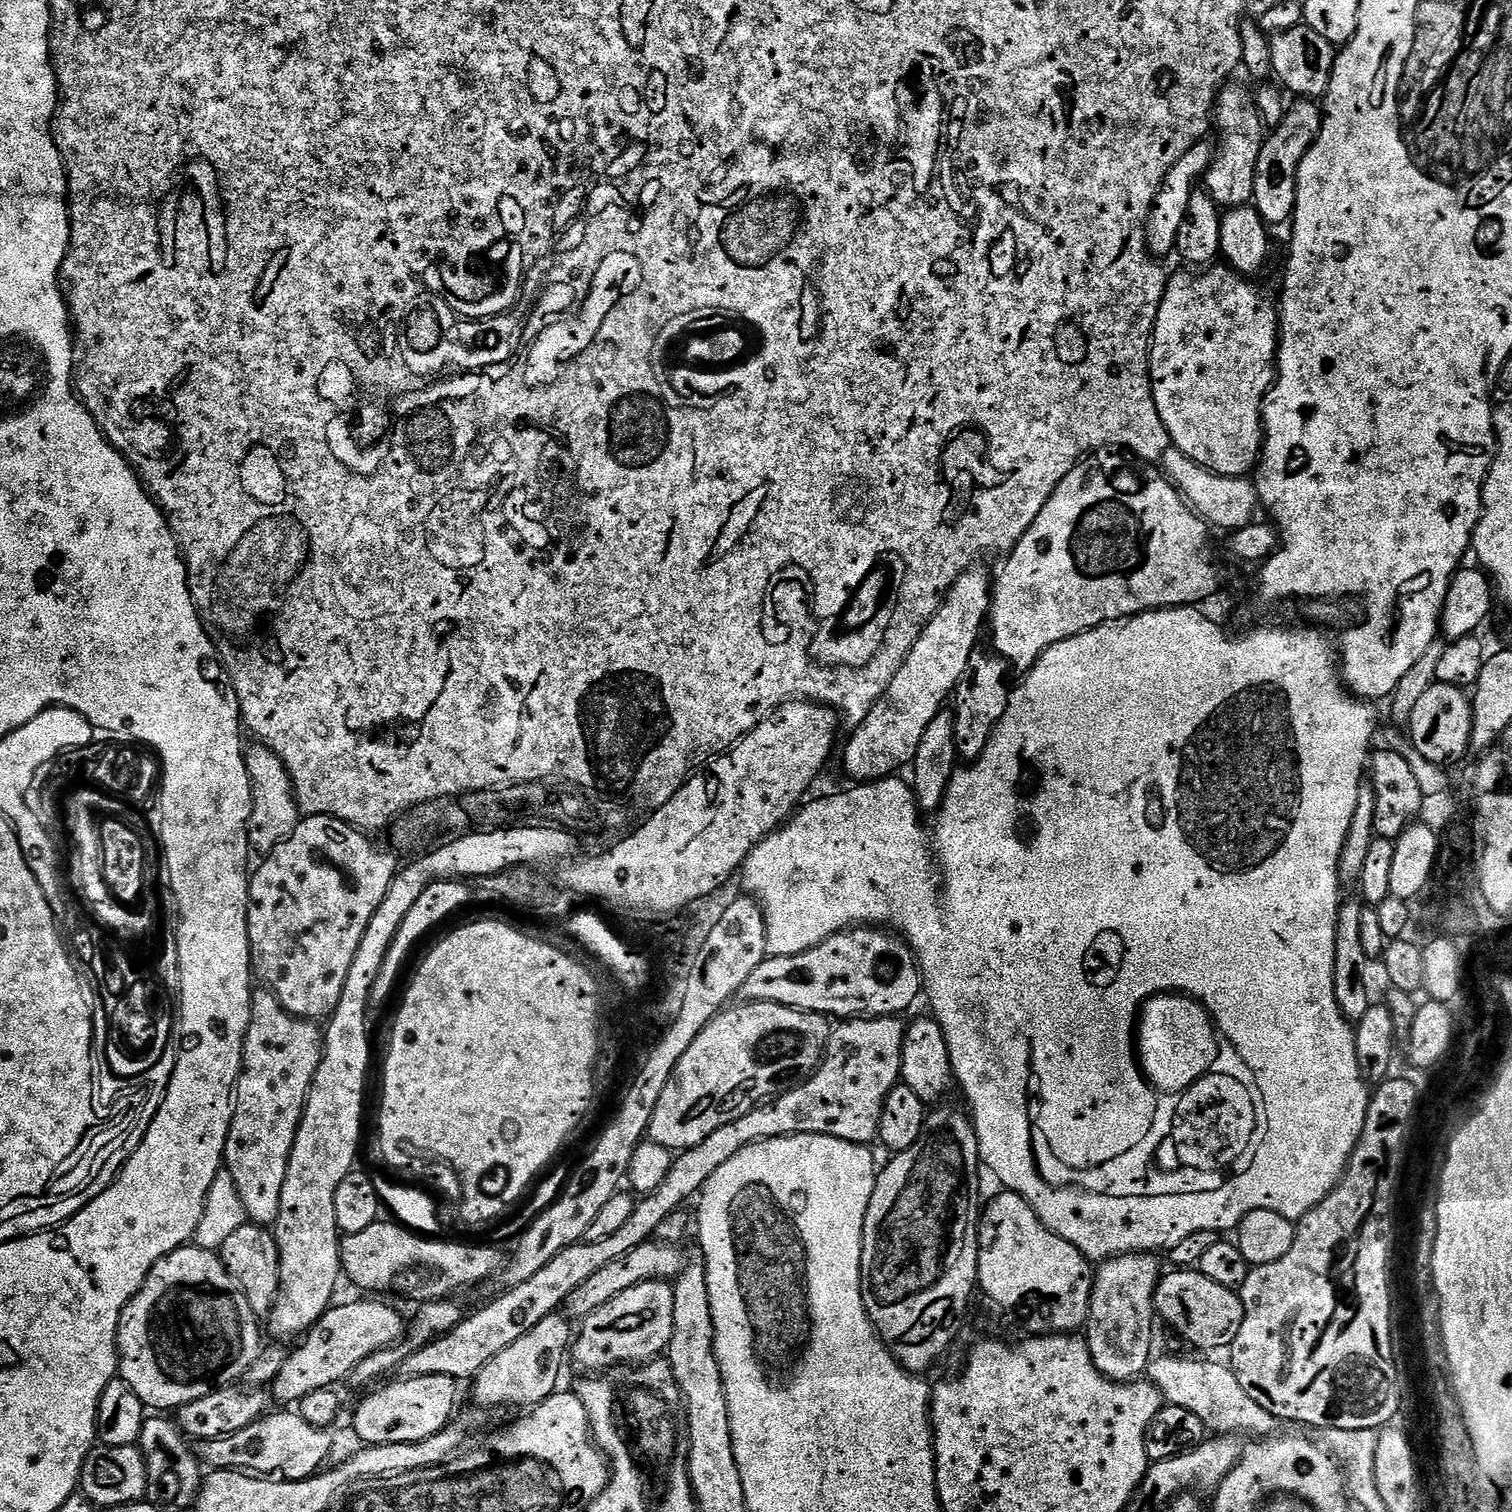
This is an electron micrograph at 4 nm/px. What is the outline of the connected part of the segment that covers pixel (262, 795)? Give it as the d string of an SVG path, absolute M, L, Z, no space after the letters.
M256 742L253 745L253 748L249 747L244 754L246 770L252 779L252 813L248 819L248 847L253 853L267 854L274 851L300 825L302 813L296 801L296 794L292 790L292 779L282 758L278 758L278 754L274 754L274 750L270 750L265 744Z

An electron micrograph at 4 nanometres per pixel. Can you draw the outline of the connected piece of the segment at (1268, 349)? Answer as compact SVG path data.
M1208 266L1195 276L1195 271L1184 270L1177 276L1168 276L1168 285L1164 287L1164 297L1158 310L1156 325L1152 331L1150 341L1150 399L1156 403L1156 415L1162 418L1167 439L1186 458L1206 468L1210 472L1216 472L1220 476L1247 477L1255 469L1260 459L1260 449L1264 442L1264 398L1267 396L1272 384L1276 381L1276 351L1280 345L1280 313L1275 299L1272 300L1264 292L1255 288L1251 279L1245 278L1233 268L1227 266Z

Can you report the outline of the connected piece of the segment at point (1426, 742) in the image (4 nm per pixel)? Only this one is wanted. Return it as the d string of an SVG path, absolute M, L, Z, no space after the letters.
M1435 682L1430 685L1415 706L1406 732L1422 758L1448 766L1451 760L1468 752L1468 743L1472 737L1472 701L1469 693L1465 689L1455 688L1453 684Z

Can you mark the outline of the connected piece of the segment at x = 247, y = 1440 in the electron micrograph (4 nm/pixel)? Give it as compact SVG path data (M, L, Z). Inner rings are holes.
M269 1411L235 1434L201 1443L199 1459L212 1470L225 1468L282 1480L307 1480L317 1475L325 1467L324 1459L332 1452L333 1433L327 1428L310 1427L299 1411L280 1411L284 1412Z

